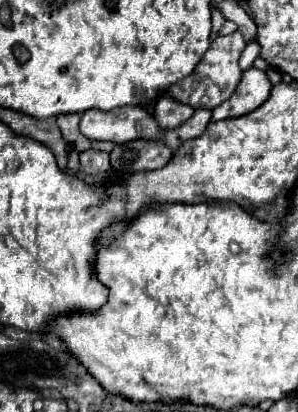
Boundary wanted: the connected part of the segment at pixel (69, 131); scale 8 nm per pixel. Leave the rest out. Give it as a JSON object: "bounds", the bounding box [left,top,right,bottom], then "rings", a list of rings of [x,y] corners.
{"bounds":[57,114,115,152],"rings":[[[65,114],[65,116],[57,116],[57,126],[59,126],[59,130],[61,130],[61,134],[63,134],[65,142],[67,142],[73,150],[77,150],[77,152],[83,152],[83,150],[89,150],[89,148],[109,152],[109,150],[111,150],[111,146],[115,146],[115,144],[111,144],[111,142],[97,142],[97,140],[89,140],[89,138],[85,138],[85,136],[79,132],[79,114]]]}

